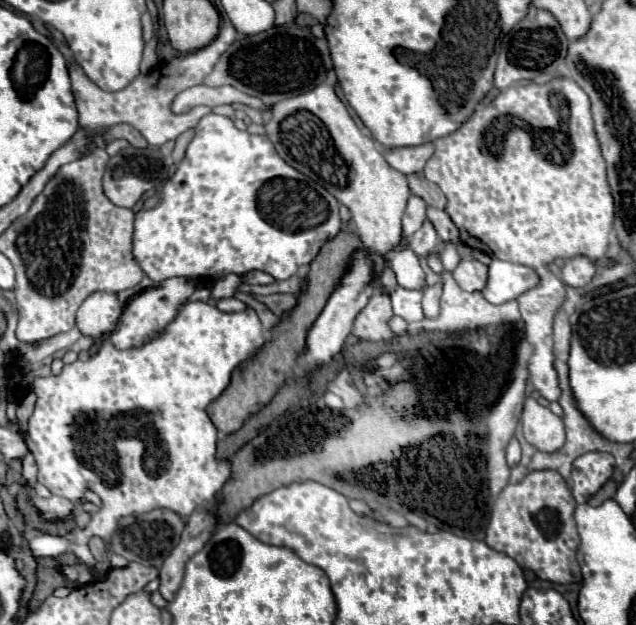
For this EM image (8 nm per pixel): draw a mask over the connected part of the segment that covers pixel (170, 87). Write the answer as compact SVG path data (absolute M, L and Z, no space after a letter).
M227 19L221 23L219 29L219 37L207 45L207 49L197 51L197 55L183 55L183 57L173 57L167 63L161 63L161 67L157 65L153 71L149 71L147 75L139 75L135 77L133 83L129 83L125 89L109 93L99 89L81 69L79 63L69 63L69 77L71 77L71 85L73 85L73 95L75 95L75 105L79 109L79 127L85 129L85 133L89 137L95 137L101 129L107 129L111 125L117 123L127 123L131 127L135 127L149 145L161 147L167 141L175 141L183 131L187 131L189 127L195 127L195 123L199 123L199 119L207 113L211 113L211 109L207 107L193 107L189 113L183 115L175 115L171 111L171 101L177 93L181 93L187 87L199 85L203 83L203 79L211 73L215 61L219 61L221 53L235 41L235 27L233 23L229 23Z

